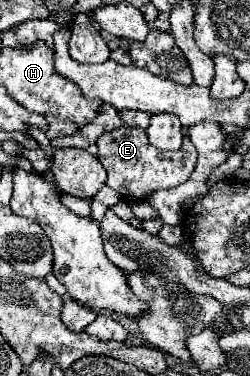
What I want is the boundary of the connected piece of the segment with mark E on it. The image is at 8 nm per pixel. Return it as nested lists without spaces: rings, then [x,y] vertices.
[[[120,127],[104,133],[98,141],[98,159],[108,173],[106,185],[120,193],[122,201],[136,203],[146,201],[146,197],[158,189],[172,189],[190,179],[190,173],[196,165],[196,149],[188,137],[182,141],[182,149],[178,151],[160,151],[148,143],[146,131],[138,127]]]

